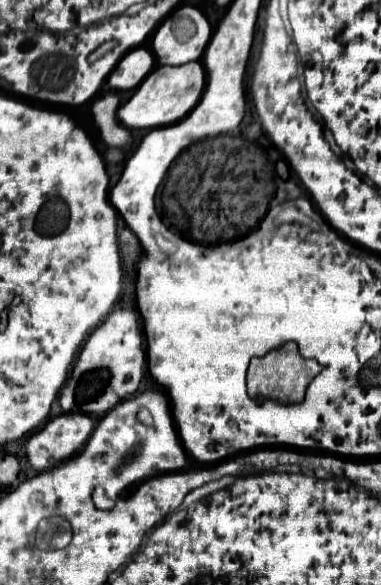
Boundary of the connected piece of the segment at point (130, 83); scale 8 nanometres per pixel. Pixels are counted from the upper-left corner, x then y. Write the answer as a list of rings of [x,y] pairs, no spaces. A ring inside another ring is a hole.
[[[133,48],[127,52],[115,70],[109,74],[107,82],[113,90],[133,90],[143,78],[155,68],[155,58],[147,48]]]

